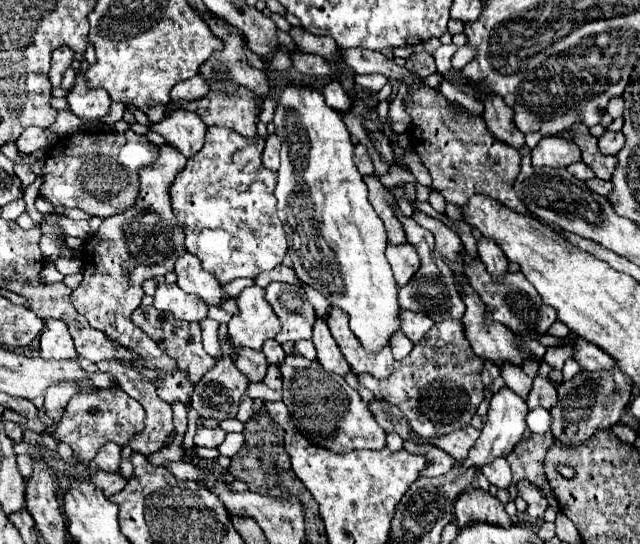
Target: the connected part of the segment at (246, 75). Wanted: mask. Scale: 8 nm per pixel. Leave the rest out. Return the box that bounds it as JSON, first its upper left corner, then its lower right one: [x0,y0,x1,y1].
[200,20,268,96]

